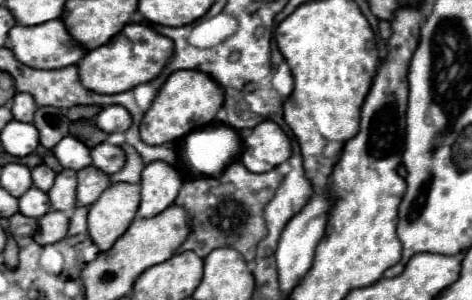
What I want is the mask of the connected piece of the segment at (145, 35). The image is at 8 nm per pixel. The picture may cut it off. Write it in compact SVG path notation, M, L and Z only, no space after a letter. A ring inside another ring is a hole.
M127 24L117 36L113 36L113 40L87 52L81 64L77 64L77 68L81 84L87 90L93 90L97 94L119 94L157 78L171 56L173 40L155 32L147 24Z

